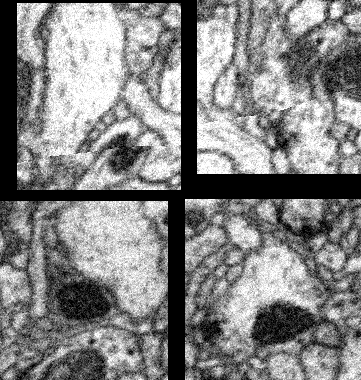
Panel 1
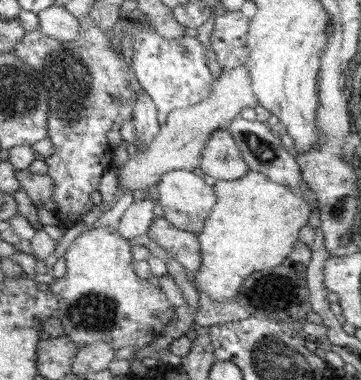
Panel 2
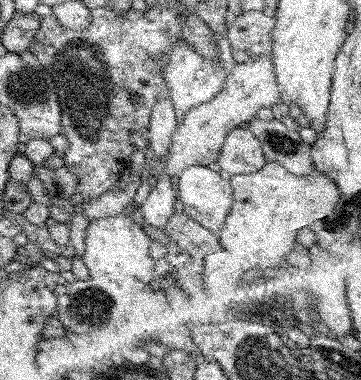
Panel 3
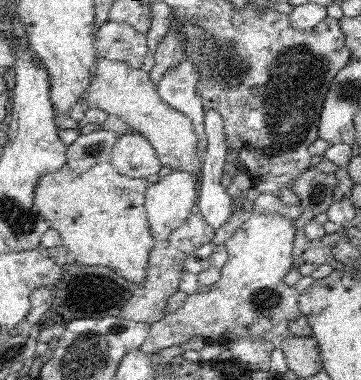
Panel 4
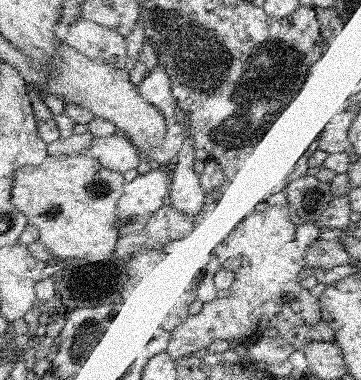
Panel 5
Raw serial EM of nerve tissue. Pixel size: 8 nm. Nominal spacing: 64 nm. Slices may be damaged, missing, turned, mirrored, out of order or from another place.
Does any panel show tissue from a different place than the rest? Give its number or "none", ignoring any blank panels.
none

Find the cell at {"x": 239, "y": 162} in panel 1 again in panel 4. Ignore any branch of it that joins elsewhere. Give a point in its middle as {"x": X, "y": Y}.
{"x": 122, "y": 91}

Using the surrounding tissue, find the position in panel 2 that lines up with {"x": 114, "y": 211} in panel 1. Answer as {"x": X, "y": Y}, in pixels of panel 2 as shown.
{"x": 242, "y": 203}

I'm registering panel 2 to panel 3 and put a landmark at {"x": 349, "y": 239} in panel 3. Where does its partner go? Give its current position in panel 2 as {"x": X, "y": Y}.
{"x": 352, "y": 238}

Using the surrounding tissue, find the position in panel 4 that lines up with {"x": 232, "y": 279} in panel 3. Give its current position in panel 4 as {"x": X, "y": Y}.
{"x": 125, "y": 277}

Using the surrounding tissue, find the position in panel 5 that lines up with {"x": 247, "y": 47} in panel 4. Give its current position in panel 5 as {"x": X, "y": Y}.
{"x": 222, "y": 40}

